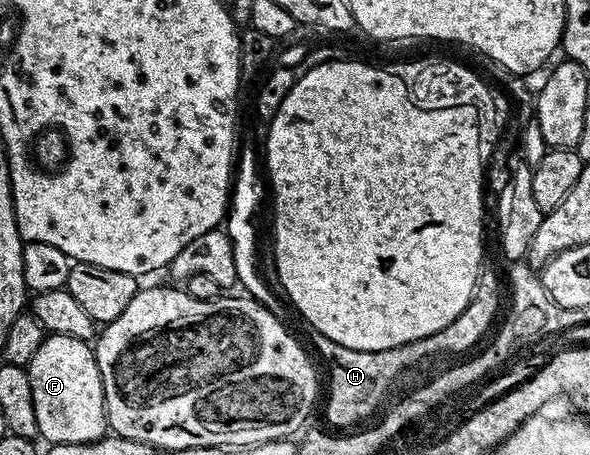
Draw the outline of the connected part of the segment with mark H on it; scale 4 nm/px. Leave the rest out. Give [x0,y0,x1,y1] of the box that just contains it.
[314,266,498,430]

